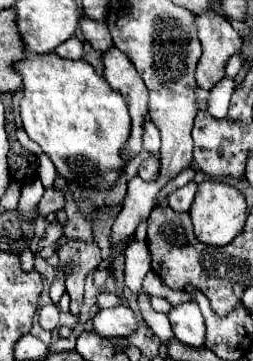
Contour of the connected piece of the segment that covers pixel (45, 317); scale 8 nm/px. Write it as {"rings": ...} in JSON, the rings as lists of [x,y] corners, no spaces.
{"rings":[[[47,304],[39,310],[39,324],[43,330],[55,330],[59,326],[59,308],[55,304]]]}

